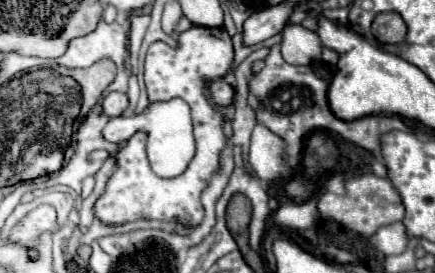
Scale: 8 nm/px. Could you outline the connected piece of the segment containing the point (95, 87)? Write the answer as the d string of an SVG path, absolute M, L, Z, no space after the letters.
M109 59L97 61L95 65L87 69L67 69L59 65L55 65L53 69L61 75L73 77L81 85L81 99L83 99L81 117L85 117L95 107L95 103L101 99L103 91L113 83L115 73L117 73L117 67L113 67L113 61Z

